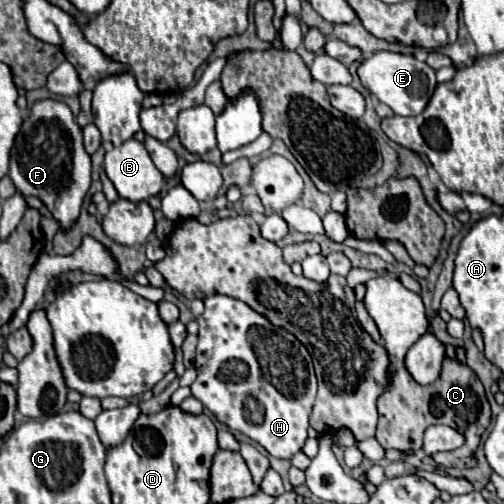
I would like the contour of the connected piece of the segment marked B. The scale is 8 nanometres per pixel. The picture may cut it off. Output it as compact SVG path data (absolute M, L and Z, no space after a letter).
M134 138L106 152L104 170L124 200L148 200L158 196L164 186L164 176L154 166L148 150Z

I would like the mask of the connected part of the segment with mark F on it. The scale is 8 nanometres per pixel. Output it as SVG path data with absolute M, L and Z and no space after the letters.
M38 100L30 106L28 116L16 134L10 150L10 172L14 186L22 196L36 196L52 212L54 220L68 232L80 216L82 200L90 188L92 160L84 150L82 128L72 110L60 100Z

